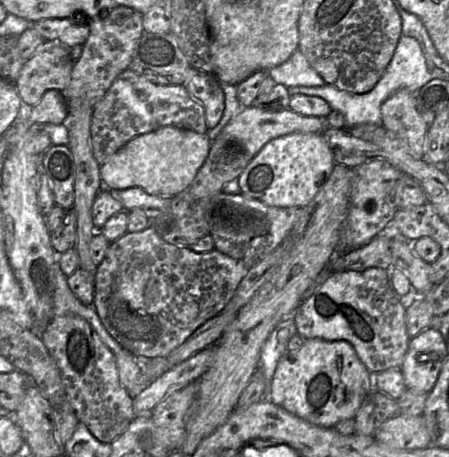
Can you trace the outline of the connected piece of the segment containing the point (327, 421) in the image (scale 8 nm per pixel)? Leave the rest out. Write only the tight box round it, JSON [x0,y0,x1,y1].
[269,339,373,428]

